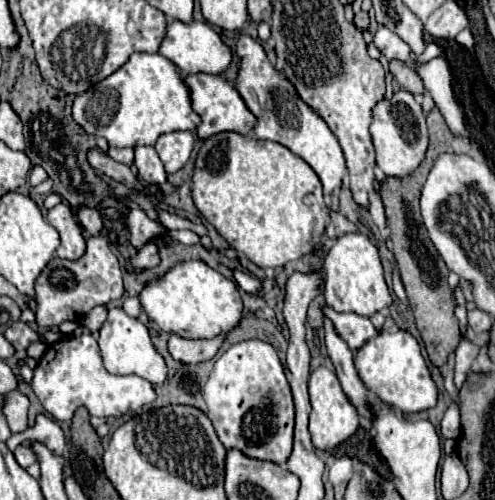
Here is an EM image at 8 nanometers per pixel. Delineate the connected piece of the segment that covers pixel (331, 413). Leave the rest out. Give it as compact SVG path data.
M322 366L316 368L310 374L308 388L310 388L310 402L312 402L312 410L310 410L310 436L312 436L312 444L318 450L332 450L340 442L348 440L358 430L358 412L348 402L346 394L342 392L338 376L332 370L328 370L328 368L322 368Z

